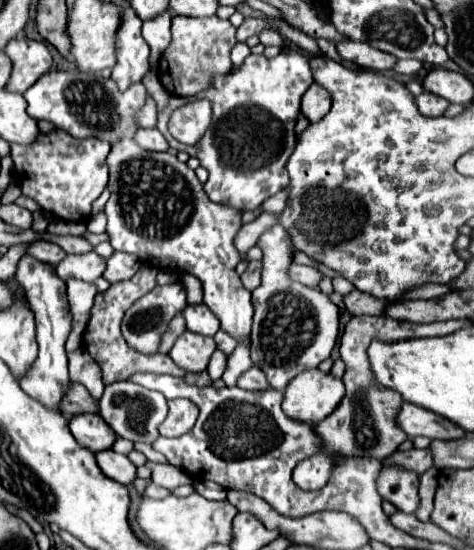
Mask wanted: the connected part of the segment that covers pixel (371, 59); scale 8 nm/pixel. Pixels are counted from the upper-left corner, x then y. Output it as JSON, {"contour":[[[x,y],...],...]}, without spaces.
{"contour":[[[340,40],[336,44],[336,50],[340,54],[342,60],[348,60],[360,68],[366,68],[366,70],[374,70],[374,72],[386,72],[386,70],[392,70],[396,58],[366,44],[366,42],[356,42],[356,40]]]}

